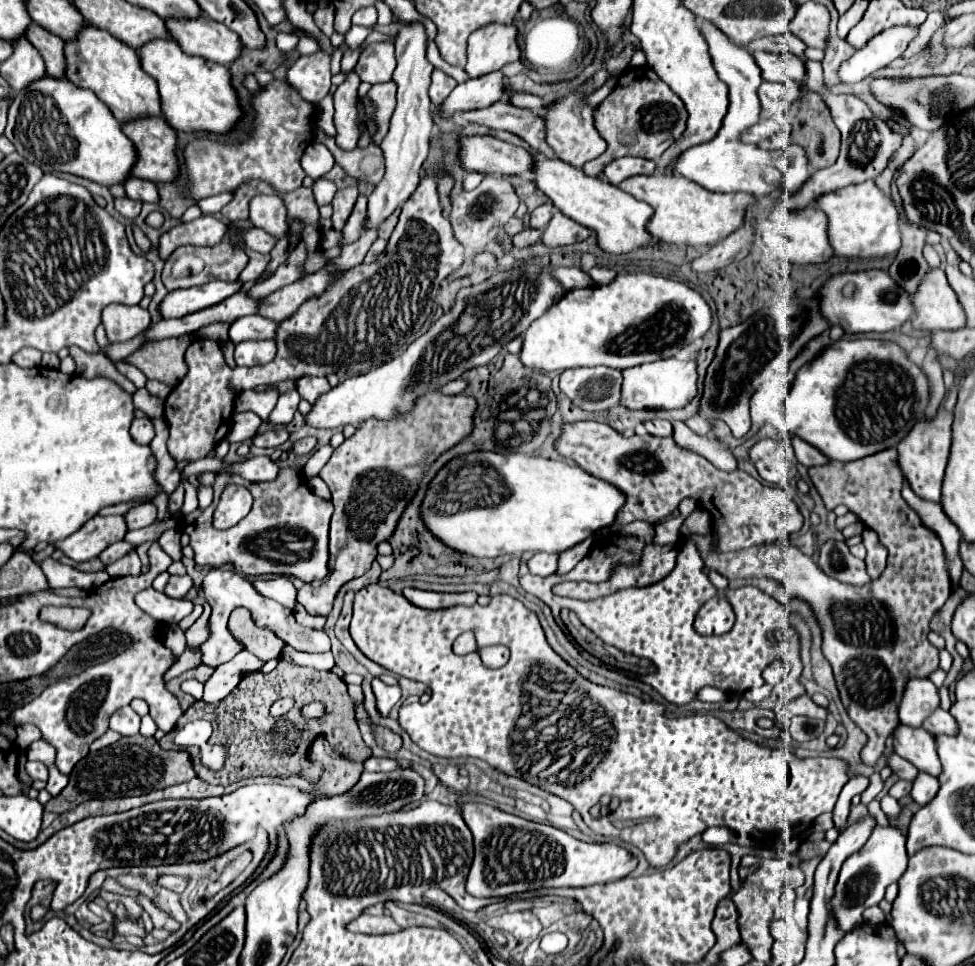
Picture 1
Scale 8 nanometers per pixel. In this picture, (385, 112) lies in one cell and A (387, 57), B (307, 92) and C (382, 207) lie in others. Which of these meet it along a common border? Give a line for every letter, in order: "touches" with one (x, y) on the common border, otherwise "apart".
A: touches (382, 82)
B: apart
C: touches (393, 113)

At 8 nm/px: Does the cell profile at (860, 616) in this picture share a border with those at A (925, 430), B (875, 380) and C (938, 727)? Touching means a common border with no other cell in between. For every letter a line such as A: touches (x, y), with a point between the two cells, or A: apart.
A: touches (898, 466)
B: touches (861, 457)
C: apart

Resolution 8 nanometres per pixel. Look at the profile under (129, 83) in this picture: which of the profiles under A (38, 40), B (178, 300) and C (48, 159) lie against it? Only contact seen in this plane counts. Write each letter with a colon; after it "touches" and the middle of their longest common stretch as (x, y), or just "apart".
A: touches (64, 58)
B: apart
C: touches (96, 95)

